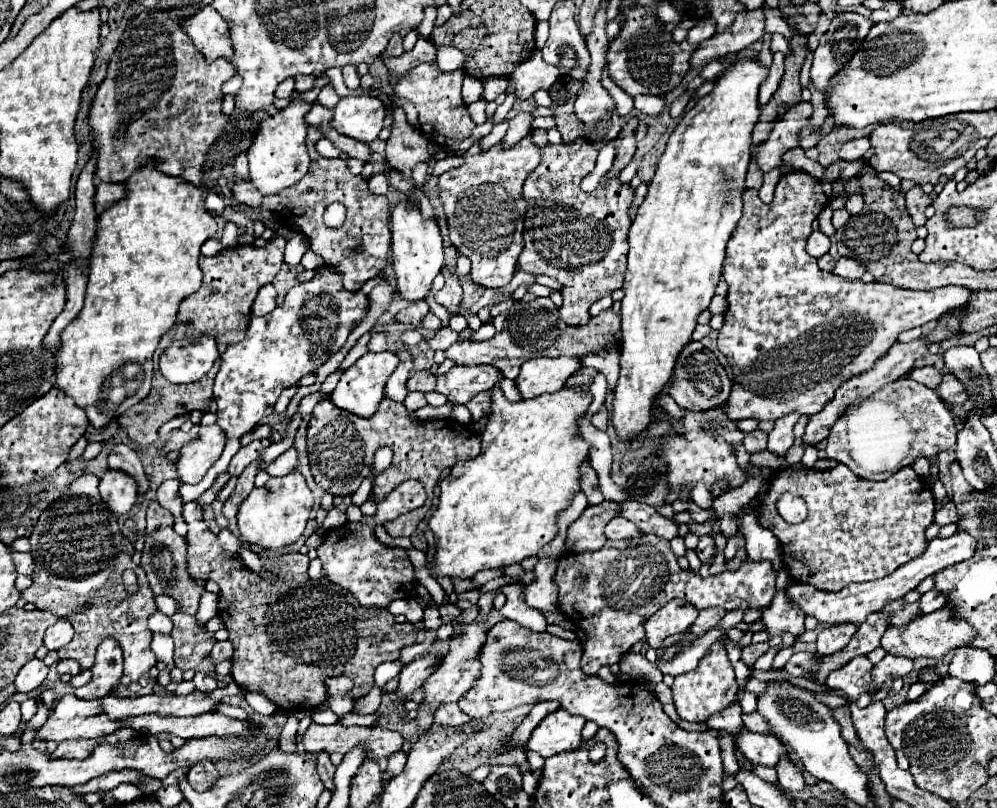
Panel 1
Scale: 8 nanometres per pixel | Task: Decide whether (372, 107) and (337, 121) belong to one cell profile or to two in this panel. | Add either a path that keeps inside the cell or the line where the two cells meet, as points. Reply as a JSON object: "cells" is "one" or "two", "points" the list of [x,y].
{"cells":"one","points":[[347,120]]}

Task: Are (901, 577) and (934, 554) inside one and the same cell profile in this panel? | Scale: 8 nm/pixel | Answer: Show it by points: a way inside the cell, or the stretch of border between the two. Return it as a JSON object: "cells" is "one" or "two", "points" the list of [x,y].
{"cells":"one","points":[[916,568]]}

